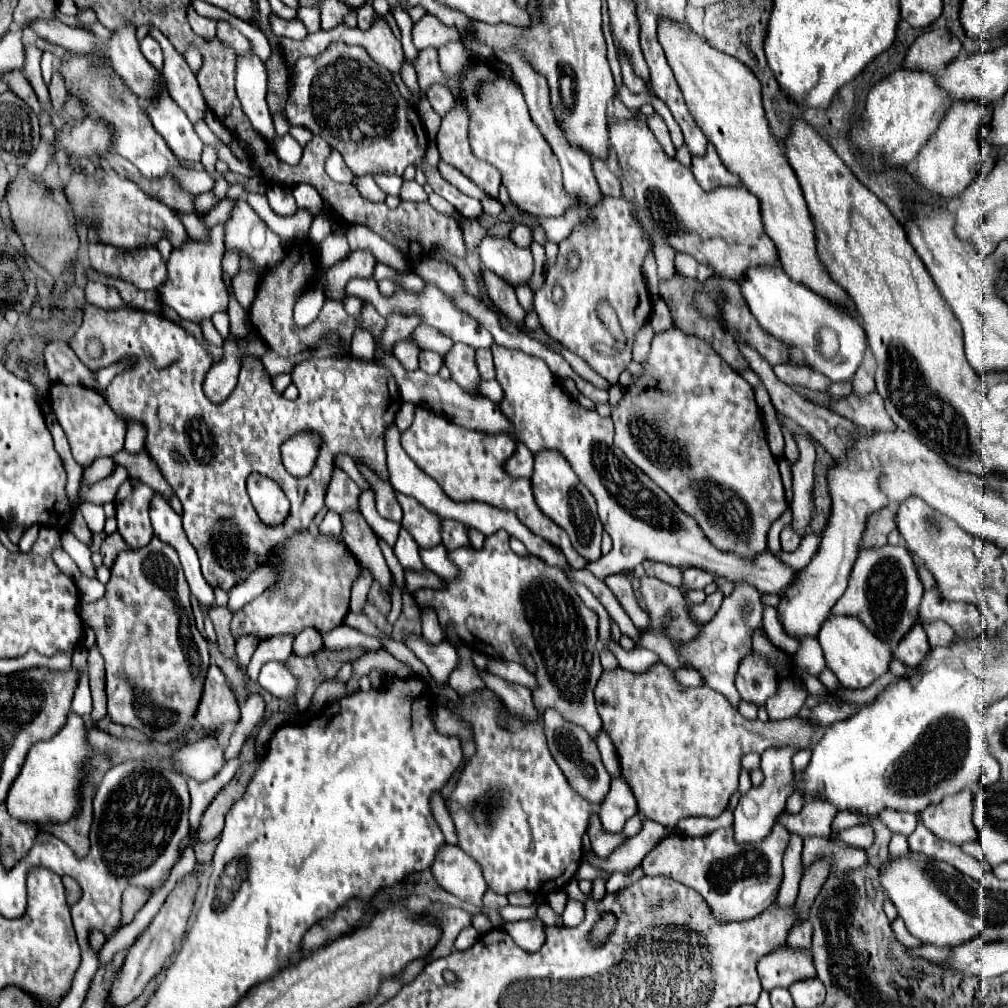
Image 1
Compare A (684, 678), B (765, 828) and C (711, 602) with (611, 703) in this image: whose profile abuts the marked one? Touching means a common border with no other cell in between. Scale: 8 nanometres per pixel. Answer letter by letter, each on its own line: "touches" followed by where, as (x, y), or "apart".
A: touches (679, 684)
B: touches (780, 747)
C: apart

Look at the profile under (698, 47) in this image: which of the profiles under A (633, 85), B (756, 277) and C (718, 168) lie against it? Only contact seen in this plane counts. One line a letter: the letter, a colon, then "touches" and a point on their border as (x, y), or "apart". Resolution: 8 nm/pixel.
A: apart
B: touches (809, 287)
C: touches (724, 165)

